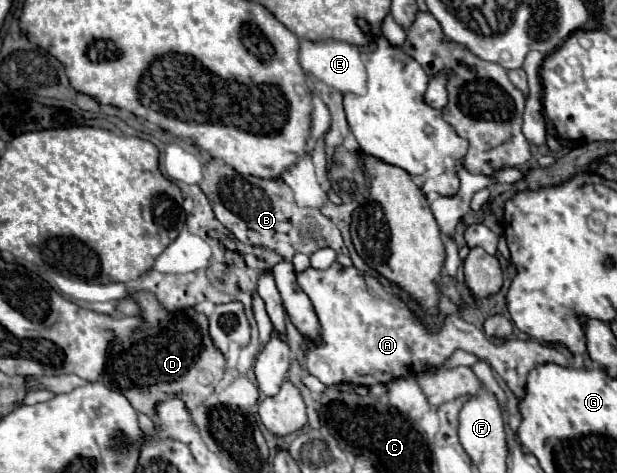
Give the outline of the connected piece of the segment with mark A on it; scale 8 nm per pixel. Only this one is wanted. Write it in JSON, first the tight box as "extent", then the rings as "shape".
{"extent":[298,262,570,400],"shape":[[[334,262],[326,270],[308,268],[306,272],[298,274],[298,286],[312,300],[312,306],[322,326],[322,344],[308,348],[304,366],[326,386],[336,386],[344,382],[354,386],[388,384],[394,378],[416,376],[428,368],[436,368],[454,350],[462,348],[488,362],[496,370],[496,374],[508,384],[514,396],[522,400],[526,394],[526,378],[530,370],[542,364],[570,366],[570,360],[554,346],[542,344],[538,340],[516,338],[494,344],[474,324],[456,316],[448,316],[442,330],[438,330],[436,334],[428,334],[426,328],[414,318],[414,314],[398,296],[382,292],[382,296],[374,298],[368,292],[364,276],[358,274],[354,266],[344,268]]]}

